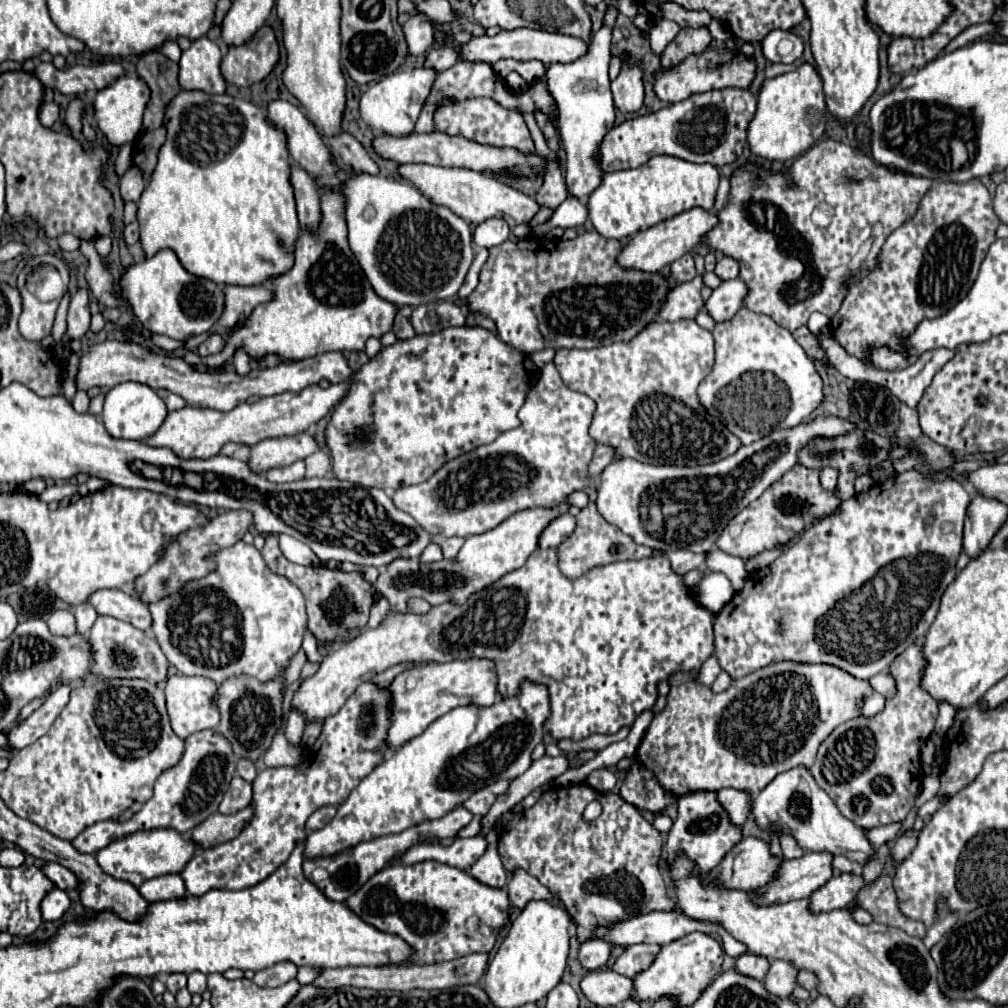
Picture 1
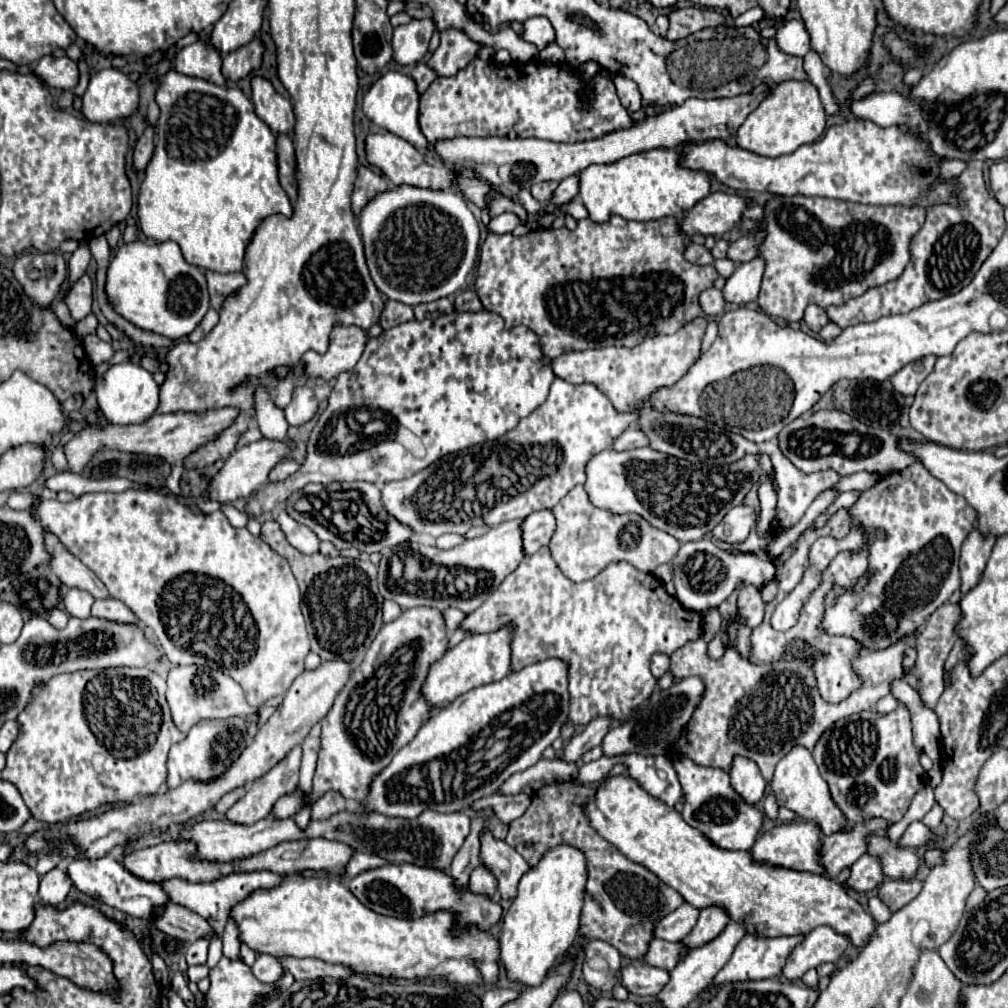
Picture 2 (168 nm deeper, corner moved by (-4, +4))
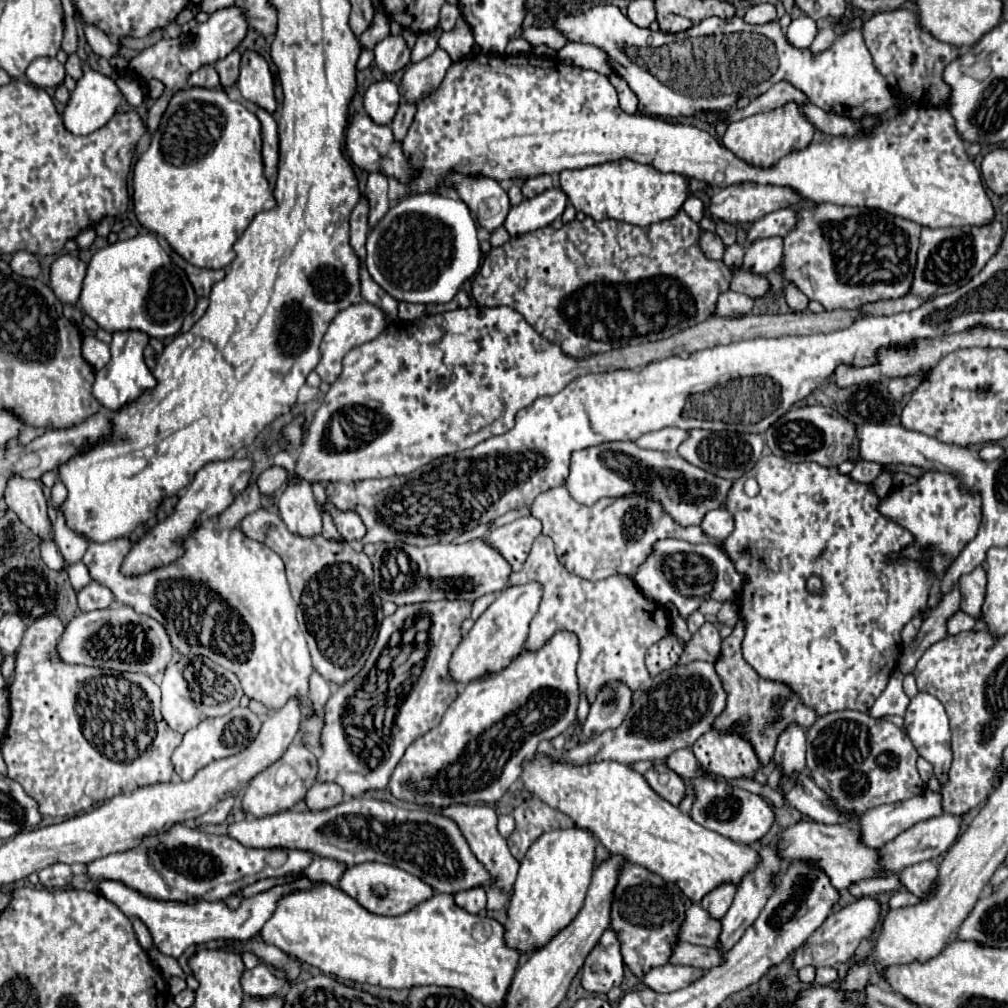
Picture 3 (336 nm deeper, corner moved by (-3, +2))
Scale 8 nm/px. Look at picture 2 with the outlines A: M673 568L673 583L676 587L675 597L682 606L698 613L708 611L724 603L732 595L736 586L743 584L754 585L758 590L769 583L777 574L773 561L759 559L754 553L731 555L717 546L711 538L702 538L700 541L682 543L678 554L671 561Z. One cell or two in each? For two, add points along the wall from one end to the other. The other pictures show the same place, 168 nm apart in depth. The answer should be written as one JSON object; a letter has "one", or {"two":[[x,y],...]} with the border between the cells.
{"A":"one"}

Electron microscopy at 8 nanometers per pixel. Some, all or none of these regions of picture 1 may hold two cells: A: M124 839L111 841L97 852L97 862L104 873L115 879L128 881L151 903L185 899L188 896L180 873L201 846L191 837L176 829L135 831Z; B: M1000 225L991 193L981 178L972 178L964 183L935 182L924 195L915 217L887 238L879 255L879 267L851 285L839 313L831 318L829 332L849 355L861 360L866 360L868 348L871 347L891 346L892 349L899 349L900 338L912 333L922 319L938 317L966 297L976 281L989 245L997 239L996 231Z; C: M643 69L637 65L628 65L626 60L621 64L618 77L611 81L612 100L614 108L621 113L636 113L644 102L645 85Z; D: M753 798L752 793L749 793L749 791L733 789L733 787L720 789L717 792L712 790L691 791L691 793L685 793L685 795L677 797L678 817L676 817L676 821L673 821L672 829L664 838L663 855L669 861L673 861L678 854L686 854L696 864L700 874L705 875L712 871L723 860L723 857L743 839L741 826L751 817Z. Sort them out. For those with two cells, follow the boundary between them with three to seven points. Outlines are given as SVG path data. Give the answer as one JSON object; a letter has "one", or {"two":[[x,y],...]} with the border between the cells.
{"A":{"two":[[179,874],[167,873],[154,876],[146,880],[139,888]]},"B":"one","C":"one","D":{"two":[[717,792],[717,800],[726,810],[730,819],[735,824],[741,825]]}}

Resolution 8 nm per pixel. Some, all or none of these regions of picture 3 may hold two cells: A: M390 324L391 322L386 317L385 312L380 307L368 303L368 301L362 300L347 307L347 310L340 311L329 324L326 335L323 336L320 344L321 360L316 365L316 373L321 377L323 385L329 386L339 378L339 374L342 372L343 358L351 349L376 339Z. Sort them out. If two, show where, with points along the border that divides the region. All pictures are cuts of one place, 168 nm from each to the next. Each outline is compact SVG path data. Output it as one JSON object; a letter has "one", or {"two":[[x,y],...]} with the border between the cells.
{"A":"one"}

